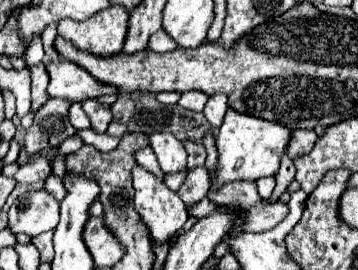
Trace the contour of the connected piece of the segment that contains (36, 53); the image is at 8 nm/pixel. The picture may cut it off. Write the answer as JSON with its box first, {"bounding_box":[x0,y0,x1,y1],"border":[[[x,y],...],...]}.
{"bounding_box":[23,35,45,69],"border":[[[36,35],[23,57],[26,63],[26,68],[30,69],[32,66],[44,61],[44,57],[45,52],[43,49],[42,38],[41,36]]]}

